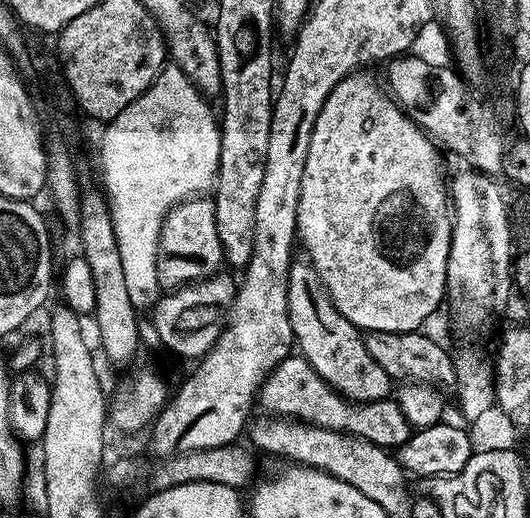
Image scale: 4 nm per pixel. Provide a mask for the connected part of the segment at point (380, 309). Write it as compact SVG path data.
M355 71L355 72L352 72L352 73L349 73L349 74L348 74L348 76L346 76L346 77L343 77L343 79L341 79L341 80L340 80L340 82L339 82L339 83L337 83L337 85L336 85L336 86L335 86L335 87L334 87L334 89L333 89L333 90L332 90L332 91L330 91L330 95L329 95L329 96L328 96L328 98L327 98L327 99L326 99L326 103L322 103L322 111L318 111L318 119L317 119L317 120L316 120L316 122L315 122L315 123L314 123L314 131L313 131L313 132L312 132L312 134L311 134L311 135L310 135L310 151L306 151L306 167L305 167L305 168L304 168L304 170L303 170L303 171L302 171L302 191L301 191L301 192L300 192L300 198L299 198L299 199L298 199L298 219L297 219L297 220L296 220L296 232L297 232L297 234L298 234L298 241L299 241L299 244L300 244L300 245L301 245L301 246L302 246L302 245L303 245L303 244L304 244L304 249L305 249L305 251L306 251L306 252L308 252L308 253L305 253L305 254L306 254L306 257L307 257L307 260L309 260L309 261L311 261L311 263L312 263L312 265L313 265L313 266L314 266L314 268L315 268L315 269L316 269L316 270L317 270L317 271L318 271L318 275L319 275L319 276L320 276L320 278L321 278L321 279L322 279L322 283L323 283L323 284L324 284L324 285L325 285L325 287L326 287L326 288L328 288L328 294L329 294L329 295L330 295L330 299L331 299L331 300L332 300L332 302L333 302L333 303L334 303L334 307L338 307L338 311L339 311L339 312L340 312L340 314L342 314L342 316L343 316L343 317L345 317L345 318L346 318L346 319L350 319L350 323L354 323L354 324L355 324L355 325L356 325L356 328L357 328L357 329L359 329L359 330L361 330L361 331L367 331L367 332L368 332L368 333L377 333L377 332L378 332L378 331L386 331L386 332L387 332L387 333L415 333L415 332L417 332L417 330L419 330L419 329L420 329L420 328L421 328L421 326L423 326L423 325L420 325L420 324L422 324L422 323L423 323L423 321L424 321L424 320L426 320L426 319L427 319L427 317L428 317L428 316L430 316L430 315L431 315L431 313L432 313L432 312L434 312L434 311L435 311L435 309L436 309L436 308L438 308L438 307L439 307L439 305L441 305L441 306L443 306L443 305L444 305L444 304L445 304L445 301L446 301L446 290L447 290L447 288L448 288L448 260L449 260L449 259L450 259L450 243L451 243L451 242L452 242L452 203L451 203L451 200L450 200L450 185L449 185L449 182L448 182L448 181L447 181L447 180L446 180L446 173L445 173L445 177L444 177L444 161L443 161L443 159L442 159L442 158L440 158L440 157L438 157L438 153L437 153L437 151L438 151L438 152L439 152L439 150L438 150L438 145L437 145L437 143L436 143L436 142L435 142L435 141L433 141L433 140L432 140L432 138L431 138L431 137L429 137L429 136L428 136L428 134L427 134L427 133L425 133L425 132L424 132L424 130L423 130L423 129L419 129L419 128L418 128L418 126L416 126L416 124L415 124L415 123L414 123L414 122L413 122L413 121L412 121L412 120L411 120L411 119L409 119L409 118L408 118L408 116L406 116L406 115L405 115L405 113L403 113L403 111L402 111L402 110L400 110L400 107L399 107L399 105L397 105L397 104L396 104L396 102L395 102L395 101L393 101L393 100L392 100L392 98L391 98L391 96L389 96L389 94L388 94L388 93L387 93L387 92L385 92L385 90L384 90L384 89L383 89L383 88L382 88L382 85L381 85L381 82L380 82L380 85L379 85L379 83L378 83L378 82L376 82L376 81L375 81L375 79L374 79L374 78L372 78L372 77L371 77L371 75L370 75L370 74L368 74L368 71Z

